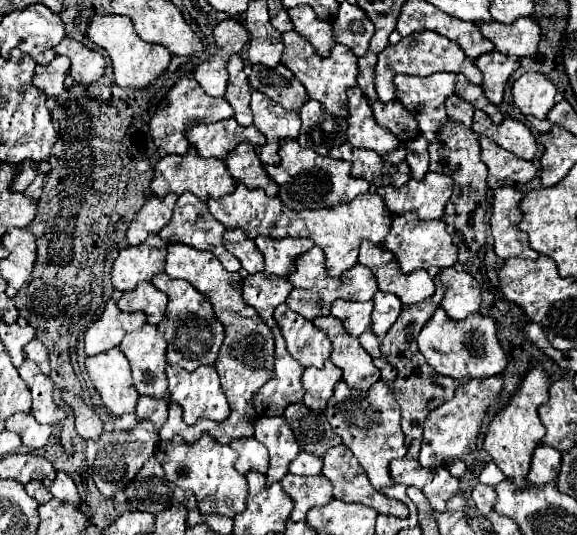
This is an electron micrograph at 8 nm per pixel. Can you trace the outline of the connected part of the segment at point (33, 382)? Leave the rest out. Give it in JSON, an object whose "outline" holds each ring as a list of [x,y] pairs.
{"outline":[[[29,359],[17,371],[33,395],[31,415],[43,425],[61,423],[65,419],[65,411],[53,403],[53,381],[45,377],[39,367],[35,367],[35,363],[31,363]]]}

